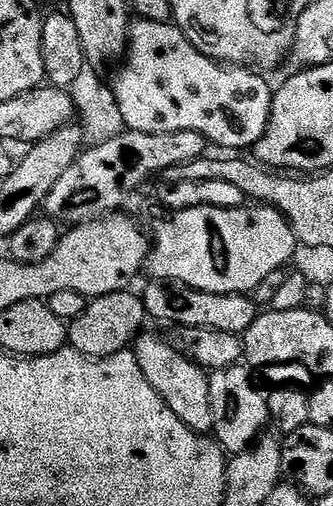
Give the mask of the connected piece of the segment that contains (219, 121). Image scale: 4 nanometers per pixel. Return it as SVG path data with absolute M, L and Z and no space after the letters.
M137 19L131 25L128 51L119 68L120 73L117 74L116 81L111 81L110 87L129 132L170 134L174 131L194 131L202 134L209 145L248 150L255 149L262 134L266 134L272 113L273 85L268 85L260 77L263 75L259 71L211 60L190 43L184 31L177 28L175 23L163 24Z

